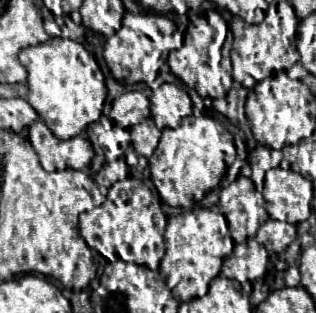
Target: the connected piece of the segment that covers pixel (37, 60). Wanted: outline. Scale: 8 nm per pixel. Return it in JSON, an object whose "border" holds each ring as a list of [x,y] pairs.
{"border":[[[51,38],[49,42],[23,48],[19,62],[29,72],[27,102],[35,106],[35,112],[47,124],[47,128],[60,140],[79,136],[91,122],[97,122],[107,96],[105,78],[92,54],[82,44]]]}

